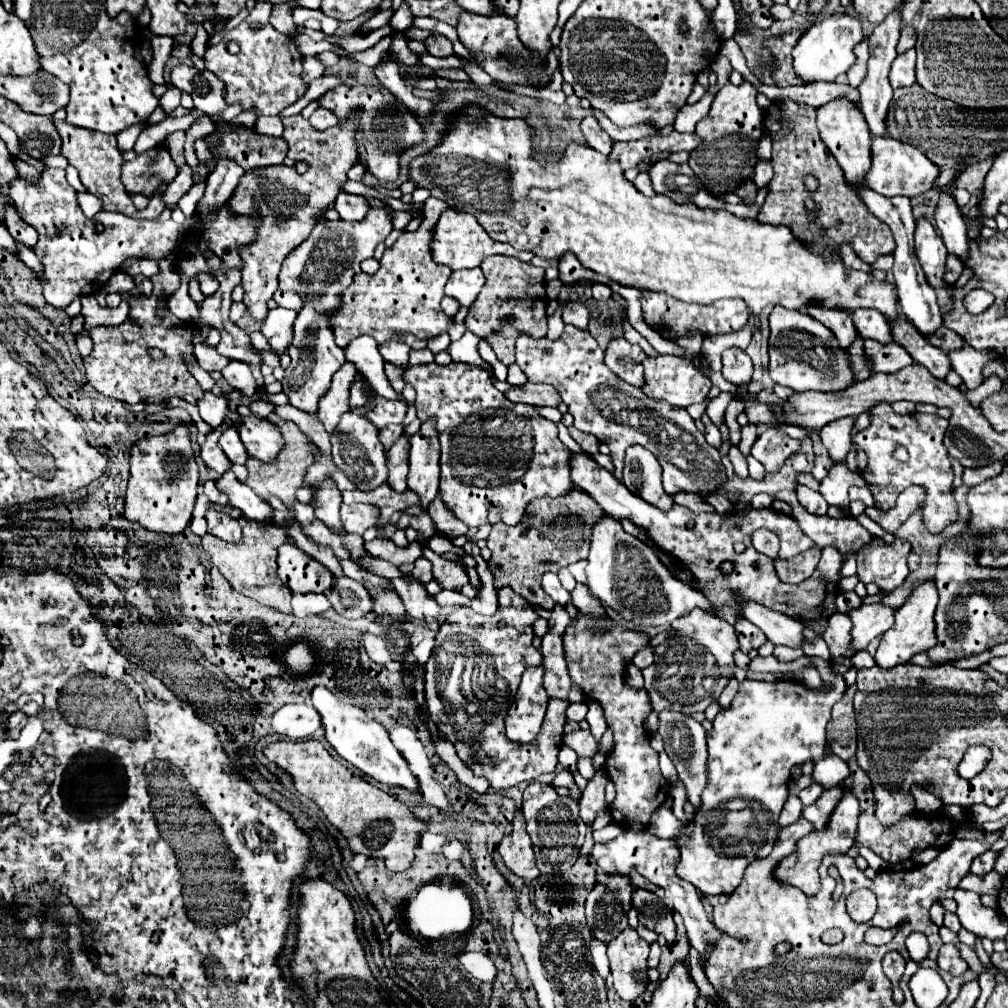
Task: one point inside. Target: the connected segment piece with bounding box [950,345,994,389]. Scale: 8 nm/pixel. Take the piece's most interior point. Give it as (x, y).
(968, 363)

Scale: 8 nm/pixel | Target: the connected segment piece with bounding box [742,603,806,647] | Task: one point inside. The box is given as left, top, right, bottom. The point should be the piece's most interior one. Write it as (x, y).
(781, 630)

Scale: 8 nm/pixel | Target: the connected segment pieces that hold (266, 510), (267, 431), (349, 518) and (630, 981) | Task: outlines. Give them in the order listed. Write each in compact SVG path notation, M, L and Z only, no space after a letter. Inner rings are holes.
M226 471L220 479L216 479L216 487L228 497L228 505L240 509L248 519L270 521L270 505L254 495L250 487L240 483L232 471Z
M246 415L240 419L238 433L246 447L246 453L260 461L274 459L274 455L278 455L282 447L280 431L276 431L276 427L268 421L256 419L254 415Z
M364 503L342 505L342 521L346 531L350 533L364 535L366 529L376 525L376 517L378 517L378 509L374 505L364 505Z
M630 927L608 947L614 991L628 1003L648 991L648 951L648 943L644 943Z

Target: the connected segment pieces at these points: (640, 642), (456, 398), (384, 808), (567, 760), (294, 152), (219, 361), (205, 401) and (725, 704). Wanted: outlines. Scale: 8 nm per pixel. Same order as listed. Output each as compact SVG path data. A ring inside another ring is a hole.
M580 615L580 619L564 633L564 657L568 663L568 673L590 699L596 699L602 705L606 721L614 731L614 749L606 759L606 773L616 785L616 799L610 807L612 819L620 827L626 825L624 829L642 831L650 823L652 813L668 797L668 781L660 773L658 753L650 749L650 739L644 729L644 721L652 711L648 695L644 689L632 689L624 681L626 667L632 663L634 653L648 643L648 637L644 633L626 631L618 625L614 625L612 631L592 633L586 629L588 621L588 615Z
M450 363L438 365L428 364L409 366L402 375L404 383L410 383L416 389L416 415L418 419L436 419L436 431L440 439L440 497L448 511L452 511L462 523L472 527L480 527L484 523L498 523L504 521L506 525L516 525L522 521L526 507L536 497L560 497L568 495L576 485L570 479L570 459L572 451L558 439L558 427L540 417L534 409L526 405L512 405L494 385L490 383L488 371L468 363ZM490 409L508 409L508 449L500 449L492 439L494 433L490 429L484 431L484 419L490 419L494 411ZM494 511L500 513L500 519L494 519Z
M280 741L270 743L262 753L286 771L300 795L314 801L326 819L344 835L352 853L362 853L384 861L390 871L406 871L414 861L418 835L426 823L418 821L406 803L384 793L362 777L356 777L336 761L320 741Z
M562 745L562 749L560 749L560 763L566 767L566 769L570 769L570 773L574 773L576 771L576 753L568 747L568 745Z
M302 115L288 117L288 119L284 119L282 139L288 143L288 157L296 159L296 161L304 161L308 165L308 171L304 175L298 174L294 167L286 167L286 165L260 167L254 171L246 171L244 177L240 179L240 185L236 187L234 195L228 201L236 215L250 215L254 211L260 211L260 215L262 215L262 223L258 227L258 239L250 247L242 247L244 305L250 311L250 315L254 317L254 321L264 321L268 315L268 301L272 299L274 291L278 289L278 271L282 267L282 259L286 259L286 255L294 247L298 247L298 243L302 243L302 239L306 239L310 235L310 231L314 229L314 223L318 223L318 219L314 219L314 215L318 215L318 211L326 211L334 203L336 195L342 191L340 185L348 179L346 173L356 163L356 155L358 155L356 143L354 143L354 123L352 121L338 123L336 127L326 129L326 131L314 131L310 127L310 123L306 119L302 119Z
M198 343L194 347L194 355L196 355L196 361L200 363L200 367L204 371L222 371L222 367L226 367L226 363L230 363L230 359L222 357L216 347L210 347L206 343Z
M204 393L204 397L196 403L198 405L198 411L200 411L200 417L212 425L212 427L218 427L222 423L222 419L230 413L230 419L236 423L238 421L238 413L236 411L230 411L228 409L228 401L224 397L216 397L212 393Z
M730 679L728 687L722 691L722 695L720 695L720 699L718 699L718 705L720 705L720 709L728 709L736 693L738 693L738 681L736 681L736 679Z

